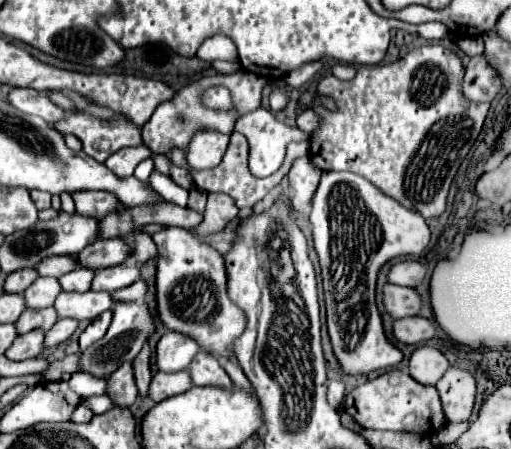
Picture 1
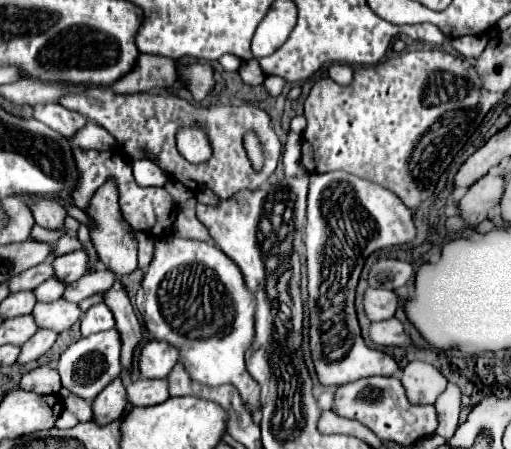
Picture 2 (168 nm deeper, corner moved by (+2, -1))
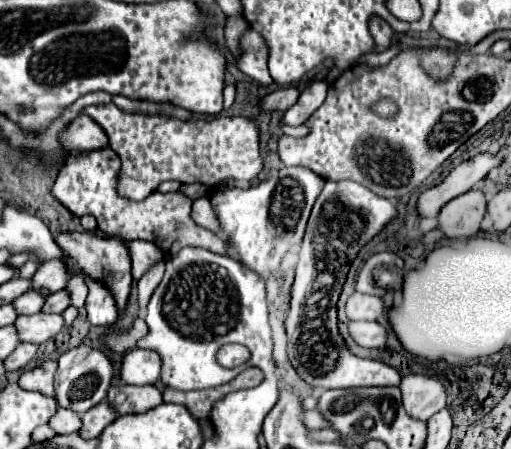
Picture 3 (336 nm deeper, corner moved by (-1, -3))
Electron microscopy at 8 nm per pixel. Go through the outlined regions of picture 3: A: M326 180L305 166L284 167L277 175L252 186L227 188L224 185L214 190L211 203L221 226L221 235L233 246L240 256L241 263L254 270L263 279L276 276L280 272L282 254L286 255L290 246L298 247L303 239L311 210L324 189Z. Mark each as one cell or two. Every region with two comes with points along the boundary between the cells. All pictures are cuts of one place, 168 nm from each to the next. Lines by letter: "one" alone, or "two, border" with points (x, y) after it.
A: one

